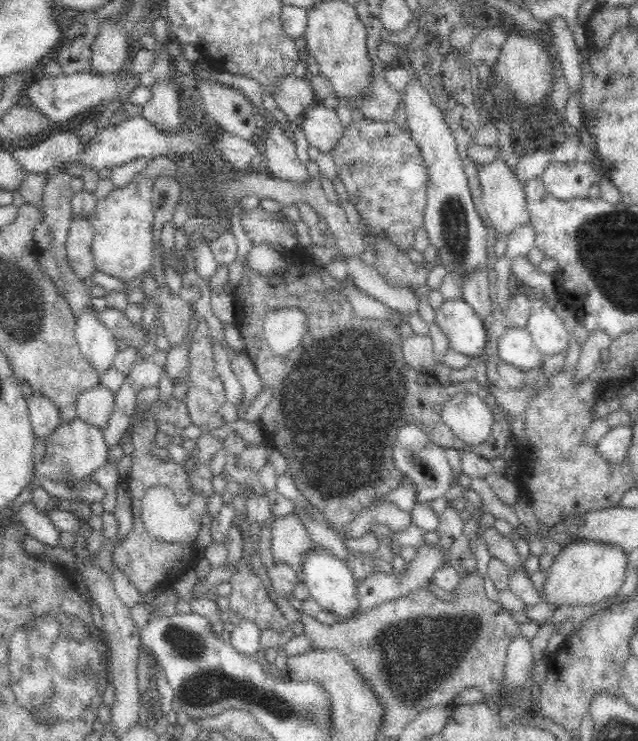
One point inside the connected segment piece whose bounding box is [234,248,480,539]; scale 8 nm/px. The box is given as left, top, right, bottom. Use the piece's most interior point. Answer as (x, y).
(329, 401)

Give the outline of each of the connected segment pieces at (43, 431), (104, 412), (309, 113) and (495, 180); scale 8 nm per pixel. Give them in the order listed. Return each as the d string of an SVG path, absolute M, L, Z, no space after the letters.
M33 392L27 401L32 432L36 438L46 441L60 425L60 409L56 409L56 404L40 393Z
M101 384L82 392L76 400L77 417L86 424L103 429L114 412L115 394Z
M317 101L310 110L306 110L303 118L302 128L309 146L318 148L321 153L330 153L343 133L337 110Z
M499 158L488 164L481 164L478 168L478 180L482 189L483 205L489 218L488 221L492 228L498 232L498 235L508 236L516 228L522 228L528 224L530 215L527 211L527 199L523 191L523 184L520 183L504 159Z

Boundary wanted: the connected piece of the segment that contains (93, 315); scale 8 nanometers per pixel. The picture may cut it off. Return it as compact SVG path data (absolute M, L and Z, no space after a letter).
M90 304L79 317L75 317L75 337L84 357L90 361L101 378L113 366L117 342L96 312Z

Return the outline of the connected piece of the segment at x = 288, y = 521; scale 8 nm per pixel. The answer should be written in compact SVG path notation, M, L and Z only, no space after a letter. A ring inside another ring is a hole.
M292 513L275 518L272 525L272 546L274 563L288 563L292 569L300 571L303 556L312 547L322 547L314 543L297 516Z

